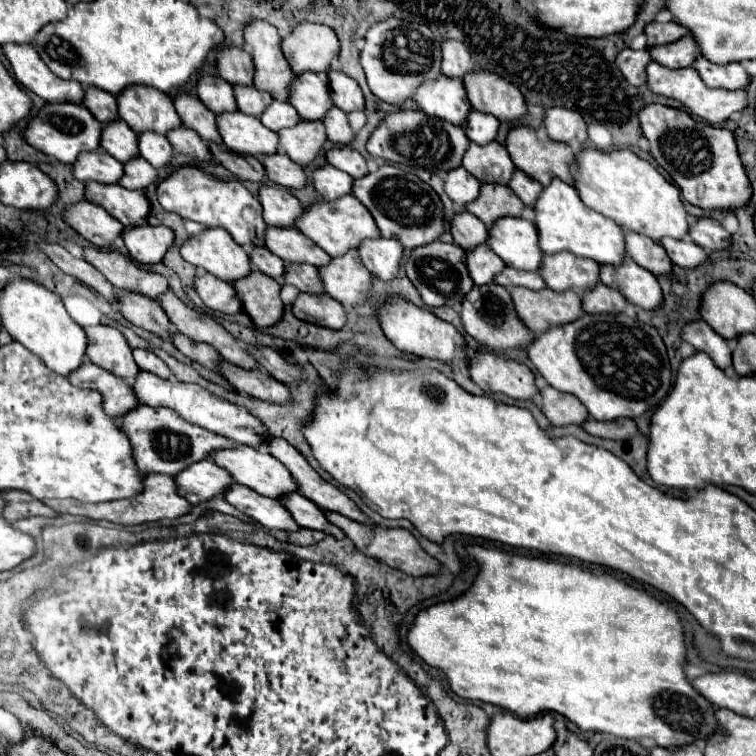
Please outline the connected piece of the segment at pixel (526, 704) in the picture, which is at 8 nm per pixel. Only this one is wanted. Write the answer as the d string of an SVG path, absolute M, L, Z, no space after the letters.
M470 547L468 549L476 561L480 563L480 573L468 593L462 597L448 601L448 603L438 603L432 605L424 611L418 613L416 623L412 625L408 633L408 645L434 669L444 671L452 691L464 699L474 699L474 701L484 701L498 705L502 709L508 709L522 719L530 719L540 713L560 713L572 723L576 723L582 731L598 731L598 733L610 733L614 737L622 739L644 739L650 737L654 739L660 747L666 749L680 749L684 745L696 743L696 741L706 741L714 733L726 735L722 725L718 723L714 715L714 705L702 697L692 683L688 681L684 673L686 665L686 643L684 643L684 627L680 623L680 617L676 611L666 607L664 603L656 601L652 595L646 591L634 589L626 585L620 579L614 579L610 575L594 575L586 569L580 569L576 565L560 565L556 561L546 561L542 557L528 557L528 555L516 555L508 551L498 551L498 549L484 549L484 547Z

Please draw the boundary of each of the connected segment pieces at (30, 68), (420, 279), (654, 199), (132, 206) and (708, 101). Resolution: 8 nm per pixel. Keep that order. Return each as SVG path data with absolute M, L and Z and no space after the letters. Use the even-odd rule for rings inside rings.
M4 43L2 45L6 59L14 69L14 77L32 93L42 97L44 101L68 101L68 103L82 103L84 89L76 81L60 79L52 75L40 55L36 55L34 45L18 45L18 43Z
M434 241L428 245L416 247L410 251L408 257L404 257L402 267L404 267L408 279L412 281L412 285L418 289L424 303L430 307L460 303L464 293L468 293L474 287L474 283L468 275L466 263L464 263L464 251L462 251L462 247L452 245L452 243Z
M582 147L574 157L572 177L582 203L616 221L624 231L640 231L654 241L662 237L688 237L688 213L680 201L678 187L668 183L648 161L630 149L598 151Z
M88 181L84 189L84 197L104 207L112 217L116 217L126 227L146 225L150 203L142 189L130 191L118 183L104 185L96 181Z
M652 61L648 65L648 87L652 93L670 97L680 101L690 113L706 119L708 123L716 125L716 123L724 123L732 113L742 111L748 105L748 97L746 91L724 91L724 89L710 89L704 85L704 81L700 79L700 75L694 71L694 67L690 69L668 69L656 61Z

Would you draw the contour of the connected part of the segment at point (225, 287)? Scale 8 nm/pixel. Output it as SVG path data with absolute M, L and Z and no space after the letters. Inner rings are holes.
M200 273L194 277L194 289L204 301L204 305L212 311L220 313L238 313L240 311L240 301L236 297L236 291L230 283L210 275L210 273Z

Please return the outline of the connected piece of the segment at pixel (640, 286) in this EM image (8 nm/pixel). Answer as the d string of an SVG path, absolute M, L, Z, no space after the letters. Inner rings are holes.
M630 257L620 265L600 265L600 283L620 291L630 303L642 309L652 309L660 303L660 285L656 277Z

